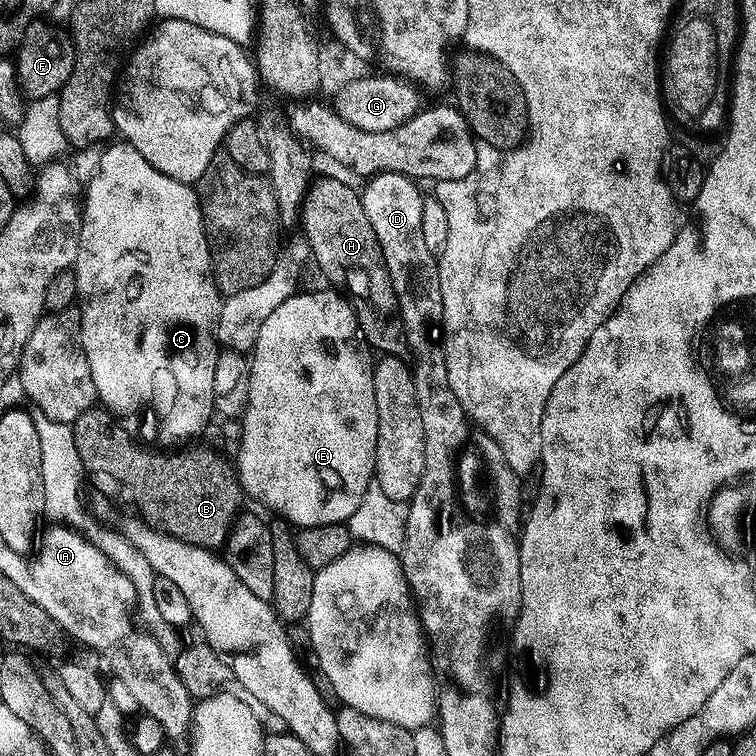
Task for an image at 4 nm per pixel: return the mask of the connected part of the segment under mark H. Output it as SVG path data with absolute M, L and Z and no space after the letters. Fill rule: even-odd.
M340 180L315 183L302 210L303 224L302 236L308 241L311 259L314 264L316 260L321 274L332 283L329 285L352 305L363 343L377 348L377 353L385 356L407 357L408 343L400 317L402 309L398 306L374 228L360 202L360 192Z

